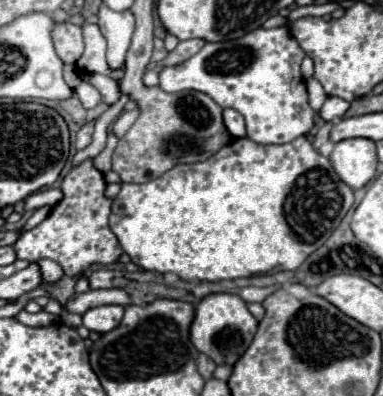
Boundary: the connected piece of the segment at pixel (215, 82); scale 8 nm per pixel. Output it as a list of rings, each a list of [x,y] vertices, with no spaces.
[[[259,28],[231,42],[207,42],[183,64],[165,68],[159,76],[159,86],[165,92],[205,92],[221,108],[233,108],[243,114],[247,138],[259,144],[285,144],[313,128],[315,110],[307,102],[307,88],[301,76],[303,58],[303,48],[287,28]]]

